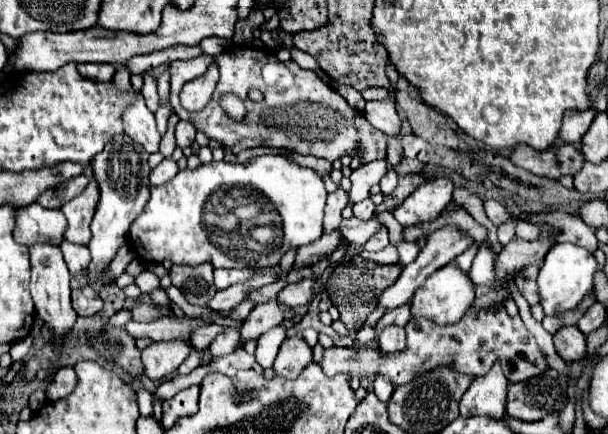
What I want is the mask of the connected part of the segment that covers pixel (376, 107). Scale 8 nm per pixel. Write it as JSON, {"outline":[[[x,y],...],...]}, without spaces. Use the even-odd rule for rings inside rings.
{"outline":[[[393,84],[389,87],[390,97],[383,101],[369,101],[365,107],[365,119],[379,131],[397,135],[401,129],[401,119],[395,107],[395,90]]]}

